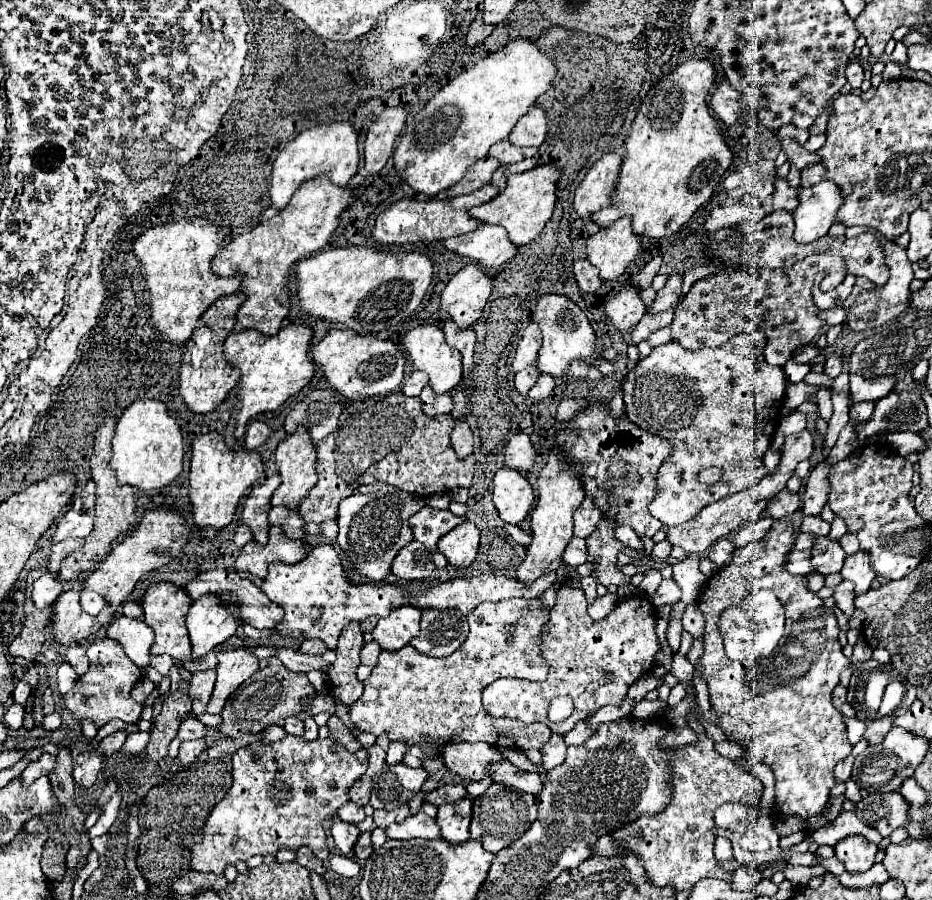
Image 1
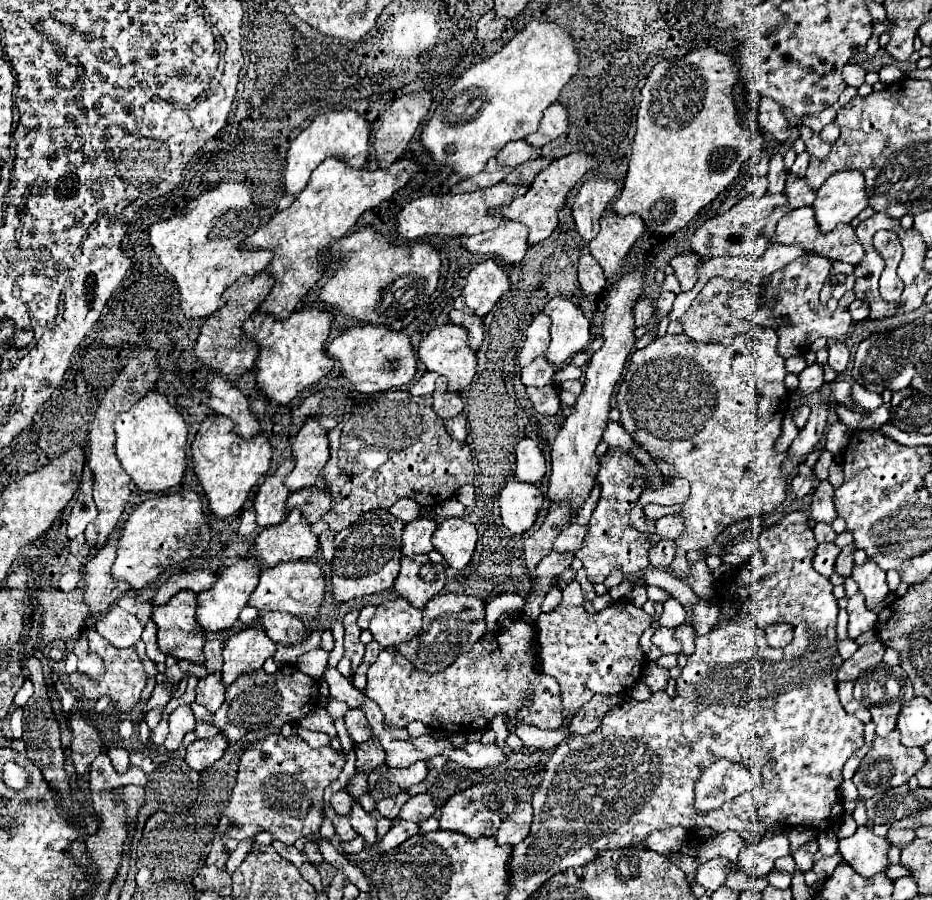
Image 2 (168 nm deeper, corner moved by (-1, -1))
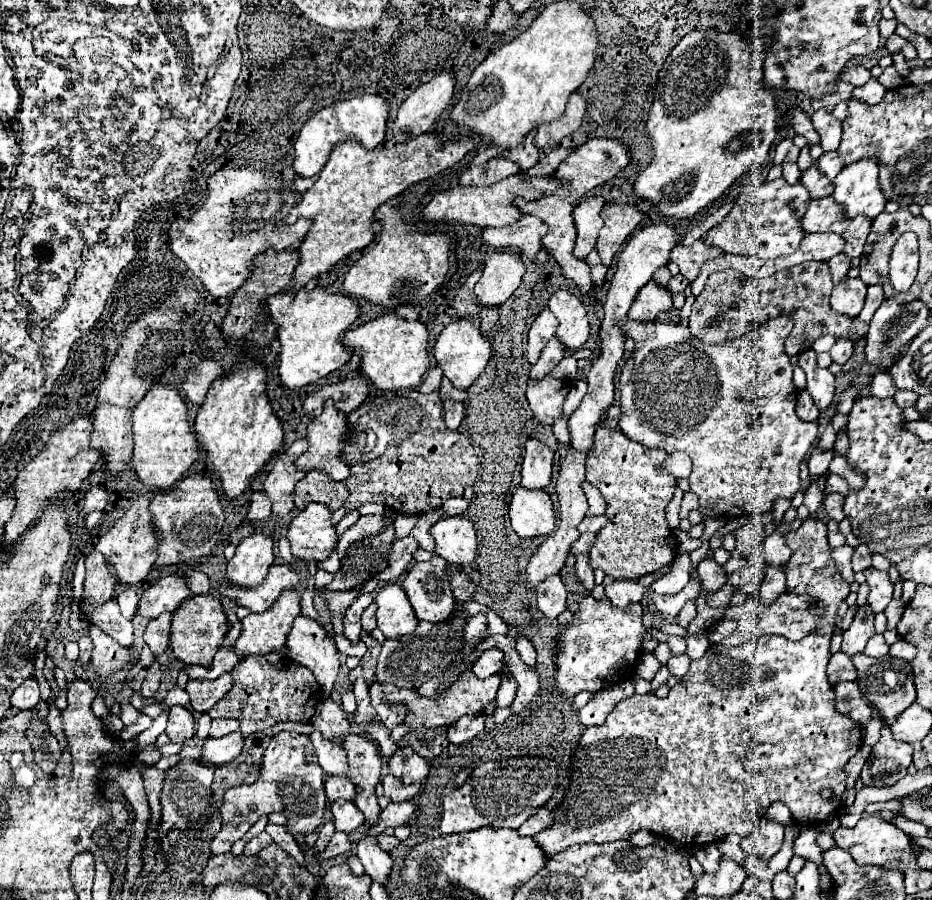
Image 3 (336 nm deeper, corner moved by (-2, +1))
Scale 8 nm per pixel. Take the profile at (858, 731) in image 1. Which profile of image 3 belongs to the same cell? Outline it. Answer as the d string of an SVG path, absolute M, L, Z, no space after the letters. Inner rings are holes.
M872 717L870 721L866 721L862 725L862 741L866 745L874 745L880 739L880 729L882 729L882 719L880 717Z

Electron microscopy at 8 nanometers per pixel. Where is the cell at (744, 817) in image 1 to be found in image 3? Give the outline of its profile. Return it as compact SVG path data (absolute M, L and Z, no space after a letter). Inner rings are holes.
M808 517L798 529L792 529L788 533L784 533L784 541L786 545L792 549L792 557L784 563L784 573L786 573L786 591L794 593L794 595L808 595L810 599L814 597L814 607L820 611L818 619L816 619L816 629L810 635L800 639L796 643L784 643L782 636L764 635L760 639L742 643L738 647L724 647L724 645L712 645L704 657L694 659L690 663L688 673L680 679L678 685L674 685L668 693L668 697L658 699L656 695L630 695L626 699L622 699L614 711L606 717L604 725L600 727L586 727L584 733L580 735L580 743L574 749L572 755L572 763L570 763L570 781L568 781L568 791L566 797L562 799L562 803L552 811L554 813L554 823L550 827L546 827L544 831L536 833L532 839L538 843L538 847L544 851L544 855L550 859L552 855L568 849L570 845L582 845L582 843L608 843L608 841L618 841L618 839L630 839L632 833L646 829L650 833L656 835L664 835L672 841L676 841L678 845L686 845L686 847L696 847L696 845L708 845L708 843L716 843L718 839L736 833L742 839L748 837L750 833L754 833L758 829L760 817L766 813L768 805L774 801L782 801L786 803L786 807L792 813L792 819L800 825L820 825L824 821L828 821L828 817L832 817L834 813L838 813L838 809L842 807L842 793L846 791L846 775L844 775L844 765L846 761L858 751L858 739L860 739L860 725L856 725L848 715L842 715L836 711L836 695L834 695L834 687L828 683L828 675L826 675L826 665L830 661L830 639L834 635L834 617L836 611L840 607L840 603L848 597L850 593L850 585L836 573L836 567L832 565L830 559L830 551L832 547L828 545L826 539L826 525L820 519ZM830 787L832 789L832 799L824 799L822 797L822 789Z

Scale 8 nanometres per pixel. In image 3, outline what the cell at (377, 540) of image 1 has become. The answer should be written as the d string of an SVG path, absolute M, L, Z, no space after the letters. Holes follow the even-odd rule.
M388 523L388 525L384 525L384 529L378 535L368 535L368 537L352 543L346 549L346 555L340 559L340 569L338 569L334 581L326 589L328 591L350 591L350 589L362 585L364 581L376 577L378 573L382 573L388 567L388 553L392 551L392 541L394 541L394 525Z

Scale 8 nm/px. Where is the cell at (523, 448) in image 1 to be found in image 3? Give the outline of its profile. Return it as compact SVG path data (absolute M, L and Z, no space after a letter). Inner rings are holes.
M538 439L526 441L522 461L522 485L528 489L546 489L552 475L552 451Z

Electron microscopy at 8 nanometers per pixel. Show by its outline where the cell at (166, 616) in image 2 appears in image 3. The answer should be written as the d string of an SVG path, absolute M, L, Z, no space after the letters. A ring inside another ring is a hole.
M214 595L188 597L180 603L180 607L172 615L172 629L170 629L172 653L182 663L194 663L194 665L210 667L226 631L228 631L228 623L226 623L222 605Z

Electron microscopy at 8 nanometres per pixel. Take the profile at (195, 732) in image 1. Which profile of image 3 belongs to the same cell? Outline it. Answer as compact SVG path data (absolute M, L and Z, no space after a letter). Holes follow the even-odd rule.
M214 719L210 725L210 737L224 737L232 731L238 731L238 723L234 719Z

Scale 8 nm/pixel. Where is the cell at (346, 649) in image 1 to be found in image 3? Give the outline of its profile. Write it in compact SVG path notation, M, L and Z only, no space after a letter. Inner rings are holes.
M370 593L366 595L360 595L352 605L350 609L346 611L344 615L344 637L350 641L350 643L360 643L360 633L362 633L362 627L360 627L360 615L362 611L374 601L374 597Z

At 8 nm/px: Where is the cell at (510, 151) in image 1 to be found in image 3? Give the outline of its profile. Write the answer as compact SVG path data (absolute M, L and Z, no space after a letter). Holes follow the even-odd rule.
M530 133L530 137L524 137L514 149L510 149L506 153L506 159L518 163L522 171L528 171L530 167L534 167L538 163L538 159L540 159L540 153L538 153L538 149L534 145L534 133Z

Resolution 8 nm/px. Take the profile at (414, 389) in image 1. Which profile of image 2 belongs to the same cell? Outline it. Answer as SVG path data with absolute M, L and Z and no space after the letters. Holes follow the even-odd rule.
M427 371L417 383L413 383L411 385L411 389L409 389L409 393L411 395L431 395L433 393L433 387L435 387L435 381L437 381L437 373L433 373L433 371Z

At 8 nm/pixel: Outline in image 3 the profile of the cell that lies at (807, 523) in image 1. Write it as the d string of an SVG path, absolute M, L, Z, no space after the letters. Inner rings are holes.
M828 521L828 543L830 547L840 547L844 545L844 535L838 531L838 523L836 521Z

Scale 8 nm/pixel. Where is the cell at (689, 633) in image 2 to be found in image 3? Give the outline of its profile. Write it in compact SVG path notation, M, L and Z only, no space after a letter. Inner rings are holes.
M688 601L688 603L684 605L684 609L678 613L676 625L680 625L680 627L686 629L694 617L696 617L696 603L694 603L694 601Z

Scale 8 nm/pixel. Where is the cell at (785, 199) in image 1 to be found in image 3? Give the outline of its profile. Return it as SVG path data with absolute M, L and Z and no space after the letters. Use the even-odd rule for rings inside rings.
M814 165L810 169L806 169L806 171L802 171L800 183L808 189L810 199L820 199L820 197L832 195L832 181L828 183L828 179Z

